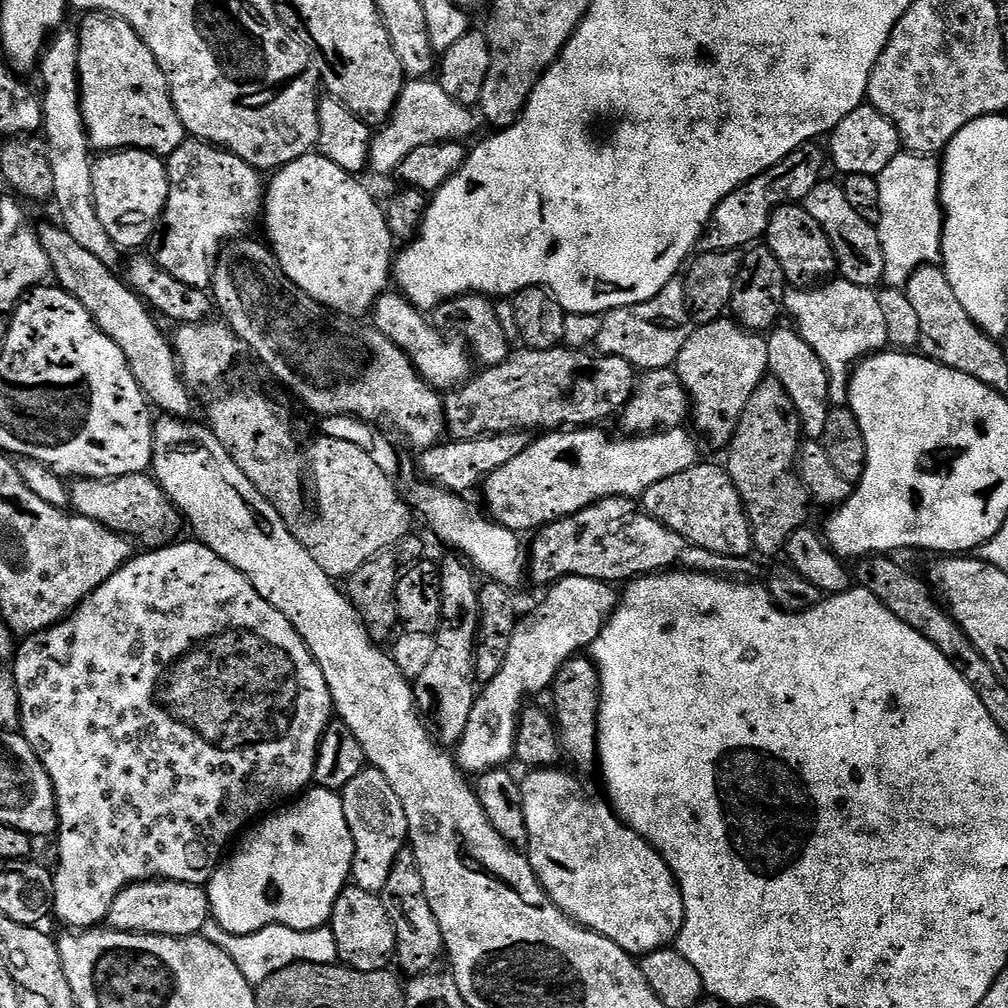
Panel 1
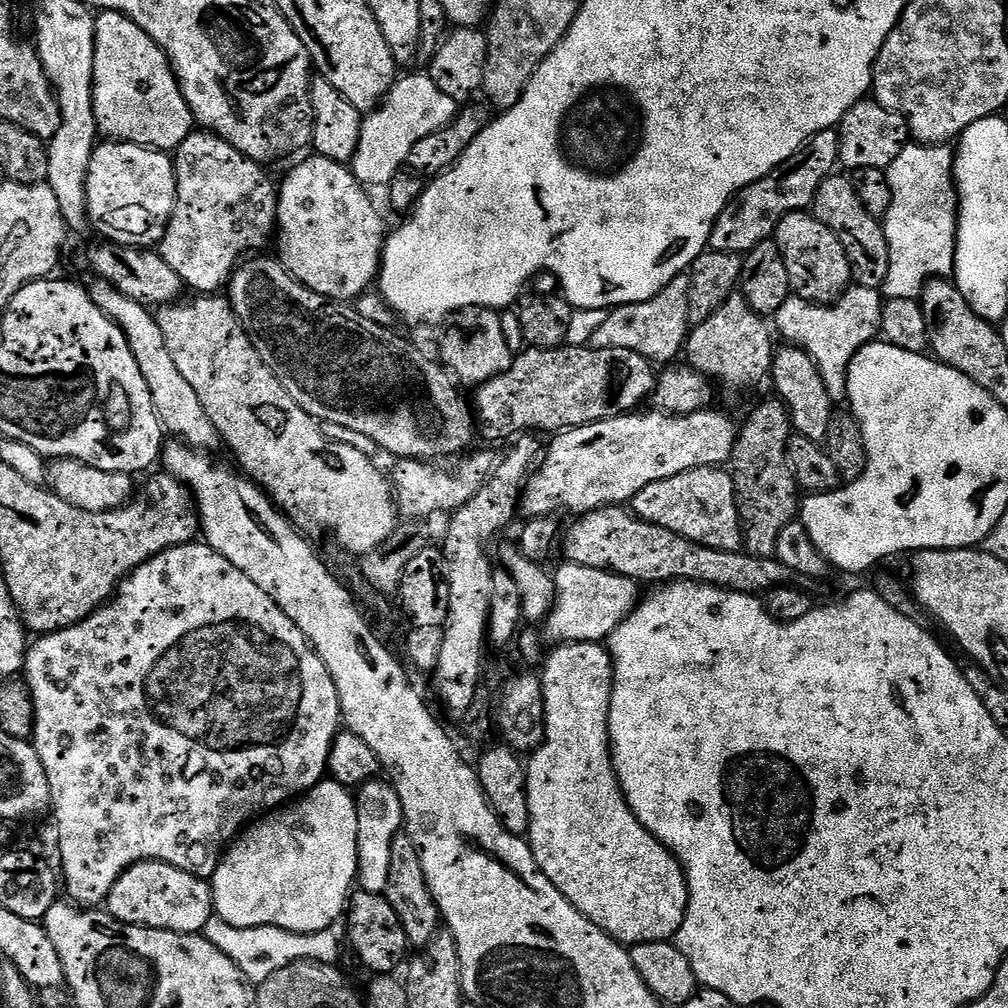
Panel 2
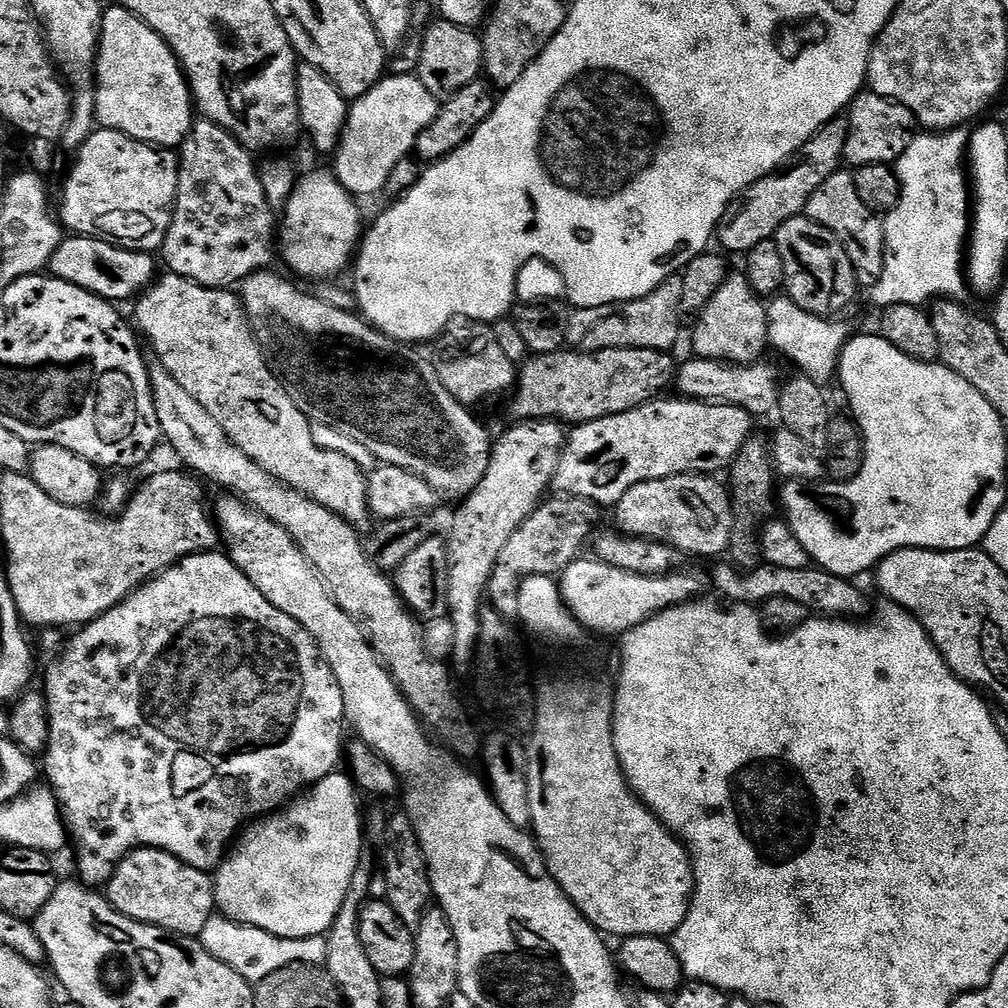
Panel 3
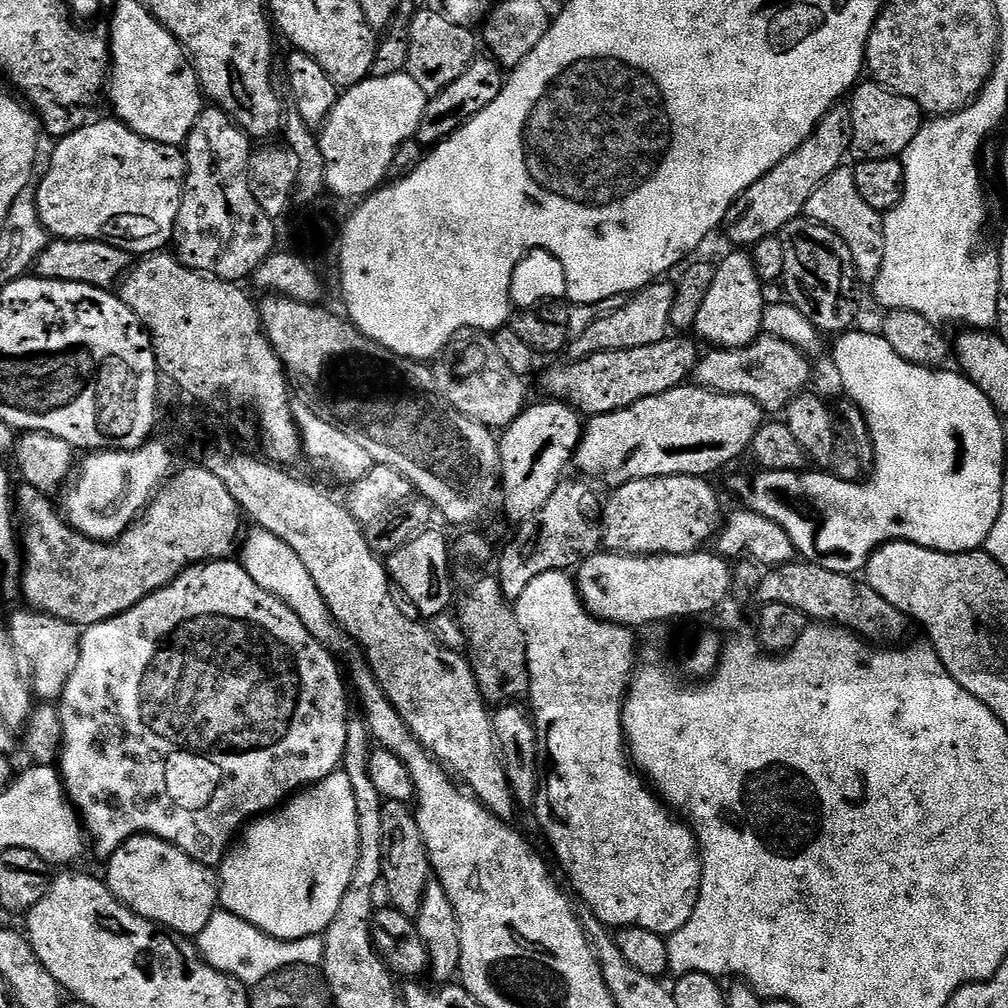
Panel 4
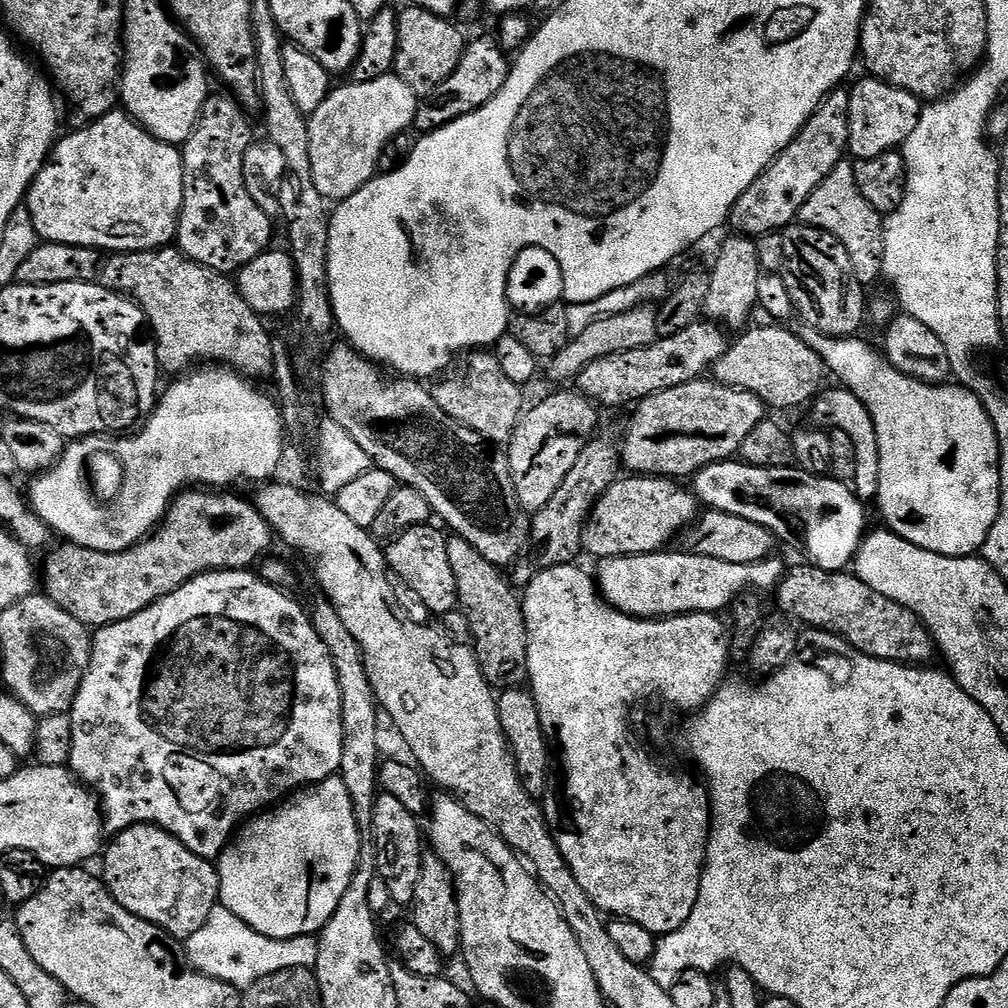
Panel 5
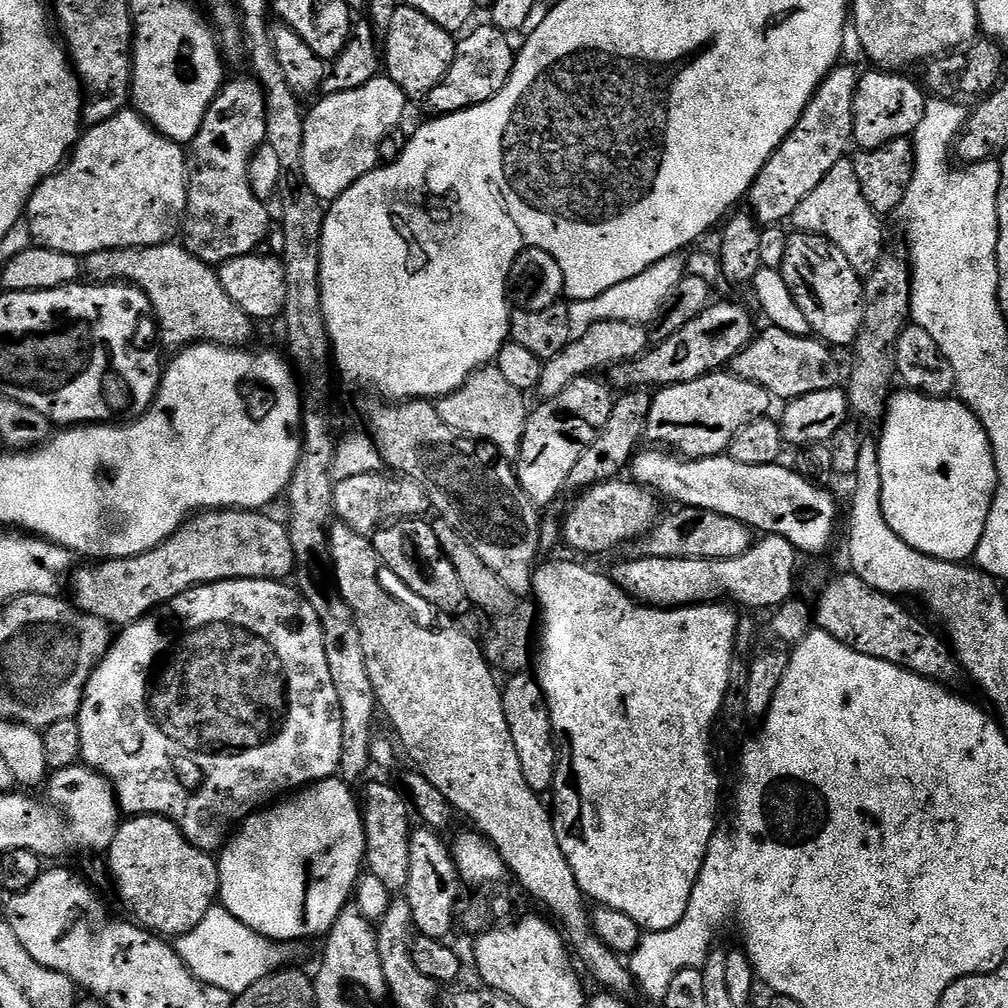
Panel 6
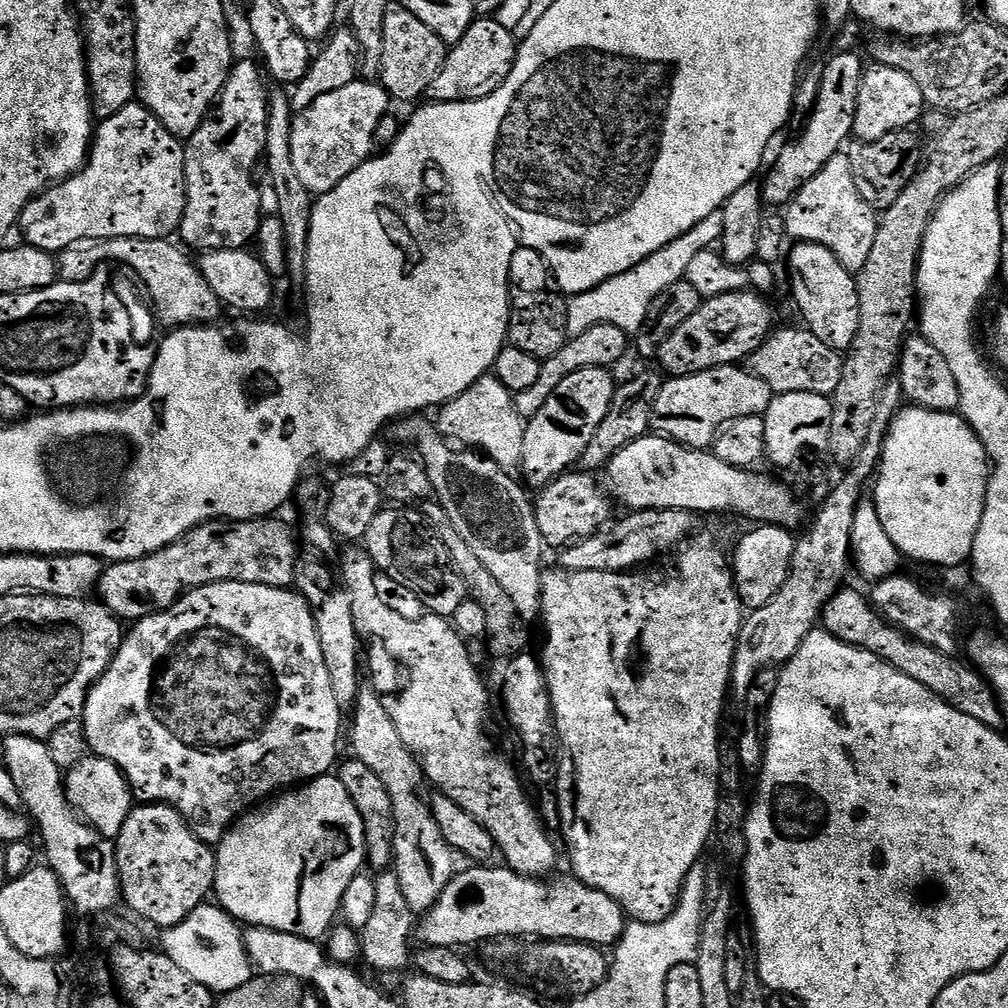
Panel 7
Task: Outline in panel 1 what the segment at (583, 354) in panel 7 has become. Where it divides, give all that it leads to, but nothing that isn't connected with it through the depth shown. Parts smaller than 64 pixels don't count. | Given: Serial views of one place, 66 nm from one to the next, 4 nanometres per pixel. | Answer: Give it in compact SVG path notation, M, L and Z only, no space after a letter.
M677 278L666 282L666 286L662 286L662 290L658 290L658 294L646 302L611 308L603 313L602 330L598 330L594 348L599 355L626 358L633 368L649 372L673 367L693 330L694 321L686 306L684 281Z

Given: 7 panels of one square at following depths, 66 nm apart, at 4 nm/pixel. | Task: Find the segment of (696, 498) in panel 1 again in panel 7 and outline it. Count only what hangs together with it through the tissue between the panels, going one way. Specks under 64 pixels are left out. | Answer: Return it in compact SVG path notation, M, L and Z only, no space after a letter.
M569 470L549 484L543 485L537 491L540 493L535 493L538 530L549 549L563 550L580 540L586 540L601 531L613 519L611 518L613 501L606 498L598 480L596 485L596 480L597 477L587 471Z

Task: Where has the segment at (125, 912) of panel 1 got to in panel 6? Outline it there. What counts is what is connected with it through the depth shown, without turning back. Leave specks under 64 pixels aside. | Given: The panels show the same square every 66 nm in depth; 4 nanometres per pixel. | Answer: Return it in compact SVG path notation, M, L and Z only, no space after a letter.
M165 816L125 819L106 853L120 900L143 927L164 938L179 938L194 930L217 903L220 866L209 853L198 850Z

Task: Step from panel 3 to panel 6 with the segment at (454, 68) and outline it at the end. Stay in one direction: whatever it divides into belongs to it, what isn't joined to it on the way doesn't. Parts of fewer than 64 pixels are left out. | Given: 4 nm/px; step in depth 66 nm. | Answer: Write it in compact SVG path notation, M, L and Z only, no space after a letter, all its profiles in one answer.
M407 6L394 10L394 18L390 18L390 26L385 36L388 37L382 40L382 68L386 76L392 79L408 98L427 98L430 90L434 90L434 86L438 86L438 82L446 78L454 62L457 37L442 30L438 22L430 22L426 14L418 14L418 10Z

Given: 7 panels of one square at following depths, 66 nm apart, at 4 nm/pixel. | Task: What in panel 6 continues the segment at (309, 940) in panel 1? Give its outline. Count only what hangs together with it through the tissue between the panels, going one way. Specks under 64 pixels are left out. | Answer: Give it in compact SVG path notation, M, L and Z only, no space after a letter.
M213 906L194 930L175 941L174 947L196 977L210 986L218 986L218 990L232 993L233 997L241 996L254 982L266 978L285 963L284 952L280 949L283 947L257 934L222 906Z

